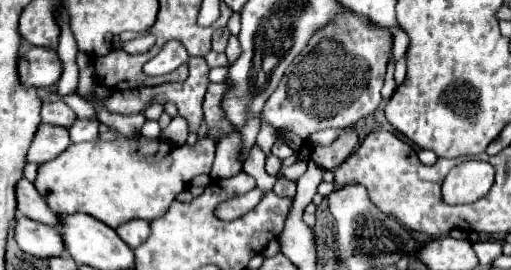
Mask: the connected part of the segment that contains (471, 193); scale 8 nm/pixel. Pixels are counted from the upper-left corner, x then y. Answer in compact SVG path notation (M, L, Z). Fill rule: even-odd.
M468 162L464 168L460 168L460 166L452 168L450 174L446 176L444 184L442 184L444 202L448 202L448 204L470 204L470 202L476 202L478 198L482 198L490 190L492 182L494 182L494 168L488 162L486 164L484 162ZM456 170L460 170L460 174L452 180L452 174Z

